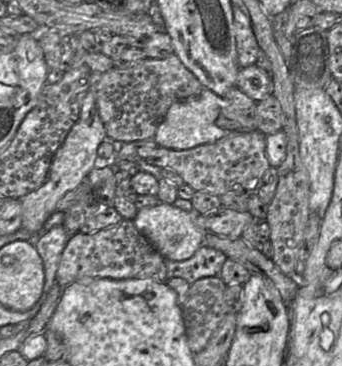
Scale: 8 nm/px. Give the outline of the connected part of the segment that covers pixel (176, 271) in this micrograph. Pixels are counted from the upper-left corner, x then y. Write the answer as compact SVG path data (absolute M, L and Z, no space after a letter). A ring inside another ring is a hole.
M201 245L192 257L183 261L165 259L167 278L180 277L190 285L204 277L220 276L227 256L217 249Z

